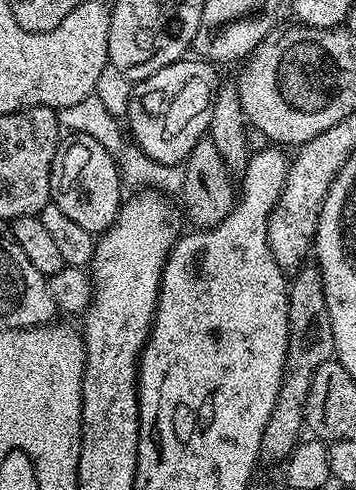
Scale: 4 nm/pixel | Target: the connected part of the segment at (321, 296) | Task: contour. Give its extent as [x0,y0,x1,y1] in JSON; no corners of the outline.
[260,263,335,462]

